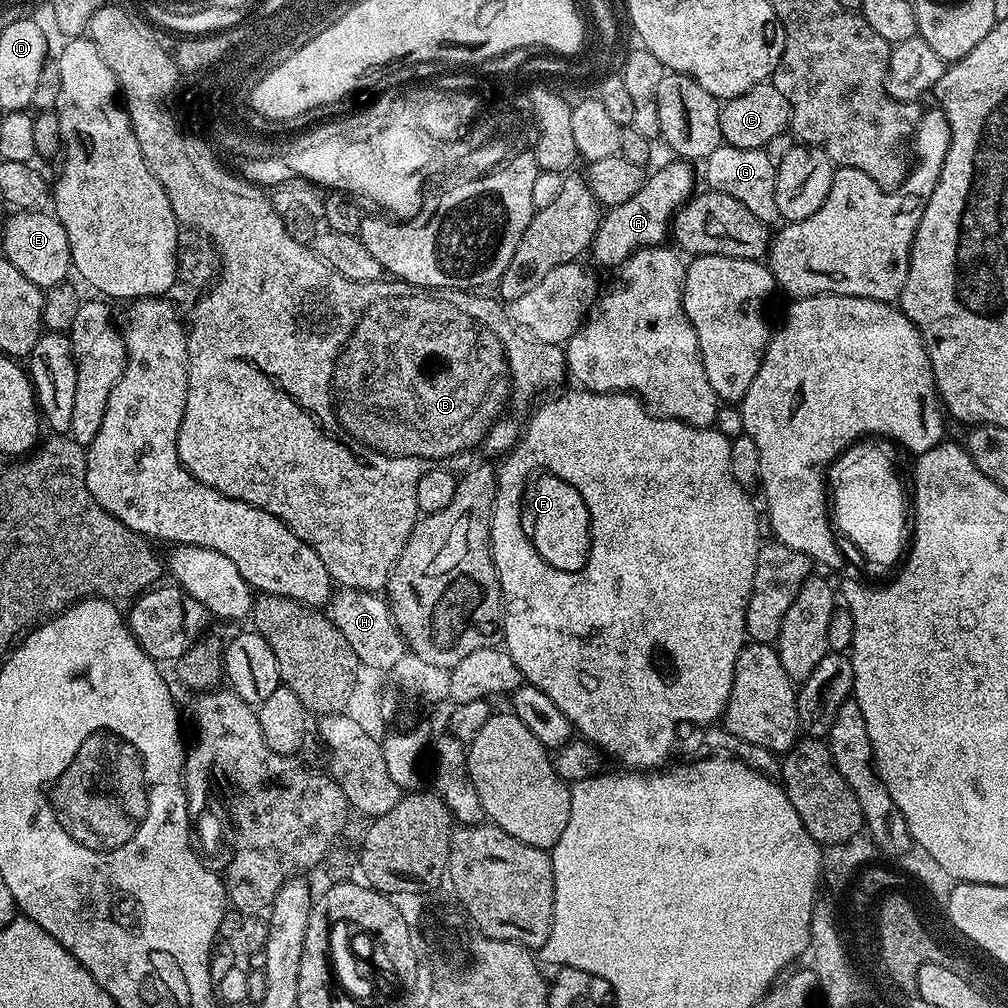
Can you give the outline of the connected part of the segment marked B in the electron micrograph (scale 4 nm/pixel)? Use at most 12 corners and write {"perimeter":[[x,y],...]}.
{"perimeter":[[86,36],[224,263],[176,443],[337,585],[418,478],[500,458],[563,347],[476,290],[354,282],[176,135],[172,64]]}

